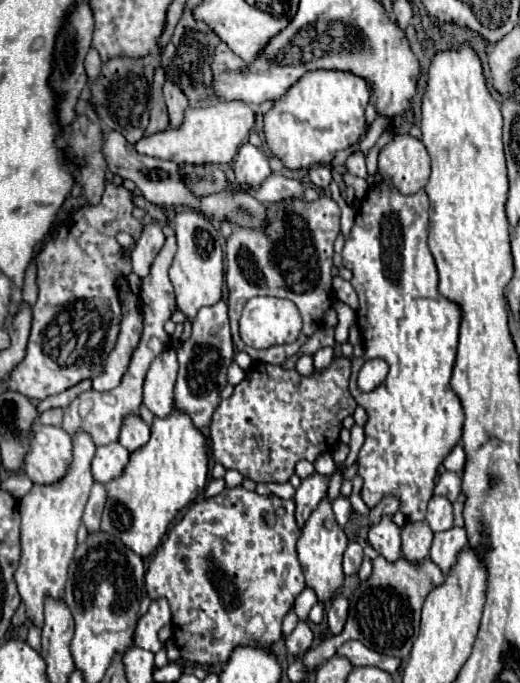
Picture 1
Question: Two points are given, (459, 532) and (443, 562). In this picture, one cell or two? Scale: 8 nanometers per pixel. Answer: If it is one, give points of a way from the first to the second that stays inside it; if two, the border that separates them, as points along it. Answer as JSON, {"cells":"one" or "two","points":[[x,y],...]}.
{"cells":"one","points":[[447,555]]}

